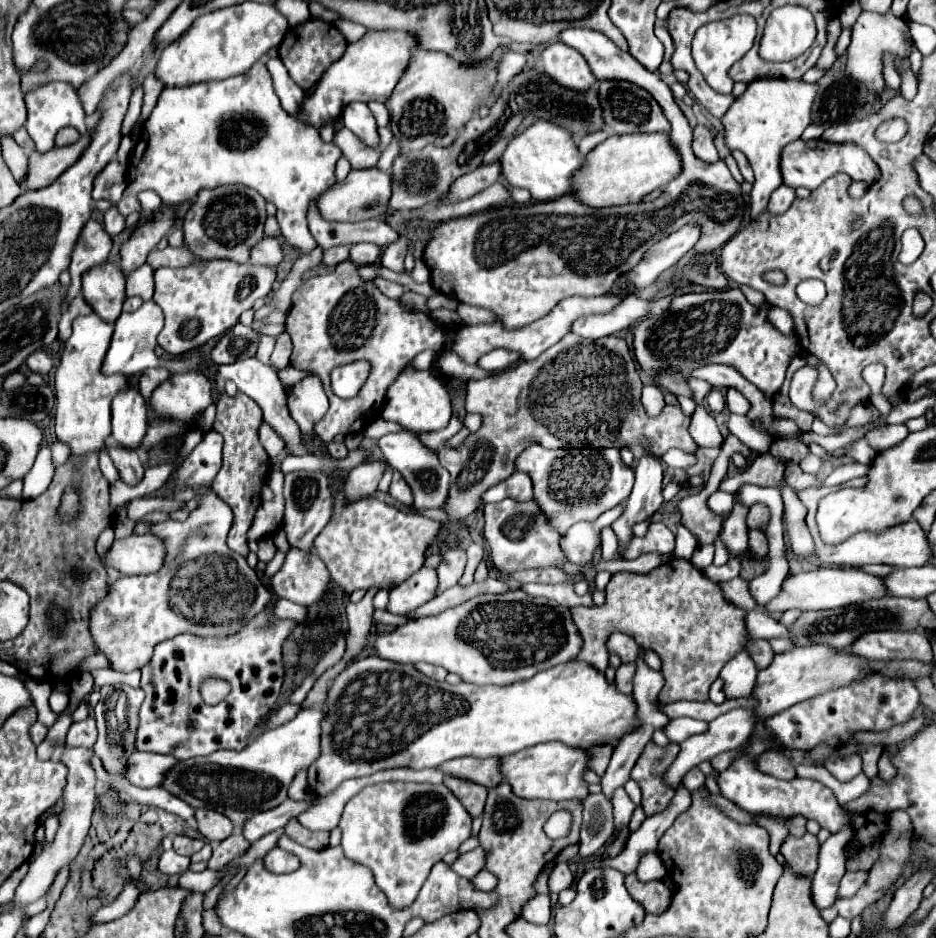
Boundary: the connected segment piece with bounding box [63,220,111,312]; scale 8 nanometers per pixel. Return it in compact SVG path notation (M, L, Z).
M89 220L71 256L71 266L69 266L71 286L67 288L63 300L63 312L69 308L69 302L81 294L81 274L91 266L105 262L109 252L111 252L111 236L105 232L105 228L99 222Z

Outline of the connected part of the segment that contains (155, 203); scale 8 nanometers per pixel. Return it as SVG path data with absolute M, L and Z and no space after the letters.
M145 190L145 192L141 192L139 194L139 200L141 200L141 204L143 204L143 208L145 210L157 210L163 202L161 202L161 198L159 198L159 194L157 192L153 192L153 190Z

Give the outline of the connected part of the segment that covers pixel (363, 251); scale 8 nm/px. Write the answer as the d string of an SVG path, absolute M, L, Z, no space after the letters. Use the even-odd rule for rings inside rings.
M355 244L351 248L351 256L349 260L359 264L359 266L365 266L365 264L373 264L379 260L379 252L381 248L379 246L373 246L373 244Z

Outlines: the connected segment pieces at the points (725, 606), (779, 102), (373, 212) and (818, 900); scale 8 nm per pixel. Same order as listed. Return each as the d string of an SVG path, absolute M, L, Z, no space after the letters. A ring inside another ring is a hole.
M673 558L673 560L669 560L669 566L663 564L655 570L651 570L649 574L617 572L611 576L611 580L605 588L605 594L607 594L605 606L599 606L599 608L597 606L575 606L575 608L571 608L573 620L577 622L577 628L581 630L581 636L585 642L577 660L585 660L585 662L597 666L597 670L605 672L607 662L601 662L601 660L607 660L607 646L605 646L607 638L613 632L629 634L631 638L635 638L635 642L641 648L647 648L647 650L651 648L661 658L661 664L663 664L661 674L665 676L665 686L659 692L659 700L663 704L669 704L675 700L709 700L711 684L719 678L719 672L729 662L729 658L733 658L739 652L747 652L759 670L767 668L775 656L775 652L767 640L755 640L749 636L749 632L745 628L745 610L731 604L723 596L721 586L707 580L705 574L699 572L691 562Z
M757 78L747 84L747 90L735 98L727 114L721 118L727 148L745 152L755 172L755 184L751 190L751 218L757 218L757 214L767 206L771 192L783 184L781 152L789 142L799 140L803 130L811 124L811 106L817 90L817 84L809 84L805 80Z
M379 168L367 170L351 170L343 182L337 182L333 190L327 190L317 198L317 206L321 206L321 214L329 220L339 222L359 222L367 218L379 218L387 212L387 202L391 198L391 174Z
M849 830L831 836L819 850L819 868L811 876L811 894L819 910L829 908L837 900L837 888L845 872L843 846L849 840Z

